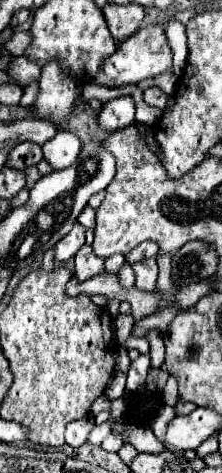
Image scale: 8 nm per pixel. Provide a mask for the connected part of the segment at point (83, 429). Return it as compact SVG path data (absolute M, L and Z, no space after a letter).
M93 417L71 421L65 429L65 443L71 447L81 447L87 441L87 435L91 429L93 429Z

